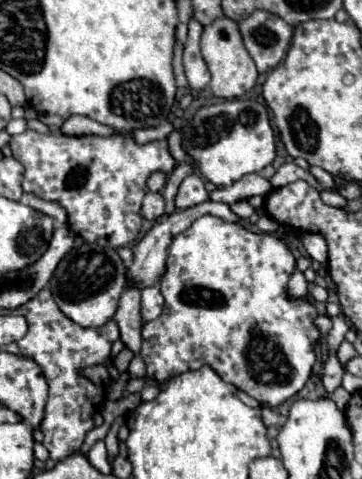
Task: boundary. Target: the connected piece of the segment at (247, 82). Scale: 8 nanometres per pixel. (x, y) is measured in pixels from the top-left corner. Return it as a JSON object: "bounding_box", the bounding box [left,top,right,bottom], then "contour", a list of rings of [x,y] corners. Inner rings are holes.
{"bounding_box":[200,17,258,99],"contour":[[[218,17],[210,25],[206,25],[202,31],[200,49],[202,49],[202,57],[208,65],[208,69],[212,73],[210,89],[216,97],[222,97],[222,99],[242,97],[246,91],[250,91],[254,87],[258,71],[256,71],[256,65],[252,63],[252,57],[248,55],[244,43],[242,43],[242,35],[238,31],[236,21],[232,21],[228,17]]]}

